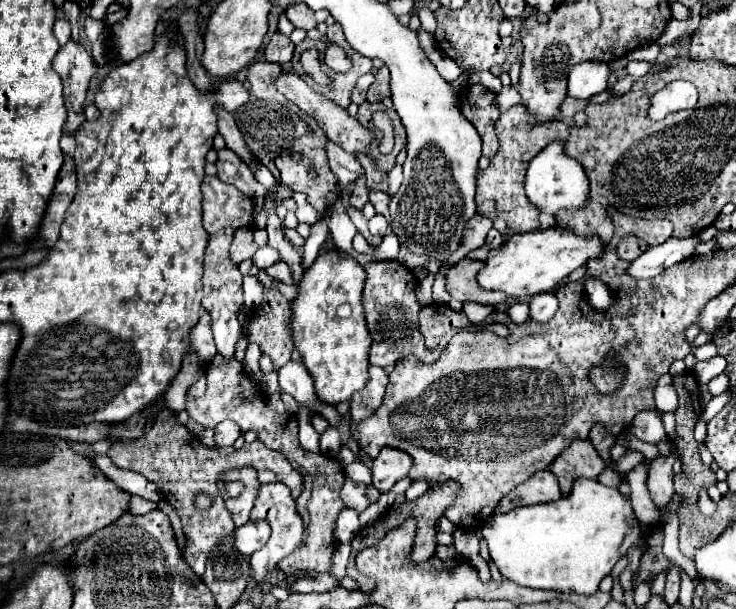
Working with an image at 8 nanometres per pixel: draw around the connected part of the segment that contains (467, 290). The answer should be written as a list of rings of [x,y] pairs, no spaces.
[[[461,258],[455,266],[447,270],[447,292],[451,298],[461,302],[479,302],[489,306],[499,306],[509,300],[505,292],[487,292],[477,284],[477,274],[485,262],[473,258]]]

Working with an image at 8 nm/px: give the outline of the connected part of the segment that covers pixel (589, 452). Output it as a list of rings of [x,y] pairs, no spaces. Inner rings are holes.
[[[575,438],[549,466],[549,470],[557,476],[561,494],[567,496],[571,492],[571,484],[577,478],[597,478],[605,468],[605,462],[595,452],[589,440]]]

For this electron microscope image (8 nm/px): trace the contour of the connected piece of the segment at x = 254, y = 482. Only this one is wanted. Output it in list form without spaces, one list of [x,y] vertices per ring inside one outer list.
[[[247,466],[247,477],[243,475],[243,482],[245,482],[245,490],[239,498],[227,497],[225,493],[225,506],[229,510],[229,514],[233,516],[233,522],[235,522],[235,528],[243,526],[249,522],[249,514],[251,514],[251,508],[253,508],[253,502],[255,502],[255,496],[257,496],[257,488],[259,488],[259,480],[257,480],[257,472],[253,468]]]

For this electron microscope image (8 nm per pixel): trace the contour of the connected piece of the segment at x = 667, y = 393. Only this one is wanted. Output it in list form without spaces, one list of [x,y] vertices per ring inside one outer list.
[[[665,374],[657,388],[655,388],[655,404],[657,404],[657,410],[675,410],[677,408],[677,394],[675,394],[675,388],[671,384],[671,374]]]

